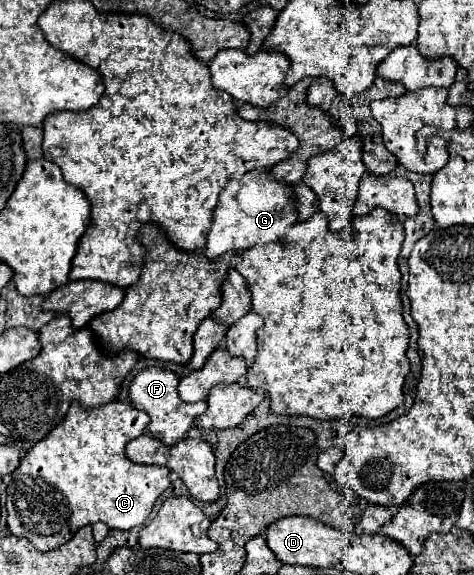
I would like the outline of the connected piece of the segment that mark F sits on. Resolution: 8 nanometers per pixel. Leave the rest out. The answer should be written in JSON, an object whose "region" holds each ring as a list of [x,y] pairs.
{"region":[[[151,366],[151,368],[141,370],[133,378],[131,388],[129,388],[129,398],[131,398],[133,406],[139,408],[139,410],[143,410],[143,412],[147,412],[151,416],[151,422],[147,426],[147,434],[153,436],[155,440],[161,440],[167,446],[183,440],[183,436],[187,434],[187,430],[193,426],[193,420],[207,410],[207,402],[185,404],[179,398],[179,394],[177,394],[177,384],[179,384],[179,378],[177,378],[175,372],[171,372],[167,368]]]}

